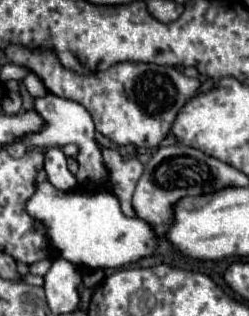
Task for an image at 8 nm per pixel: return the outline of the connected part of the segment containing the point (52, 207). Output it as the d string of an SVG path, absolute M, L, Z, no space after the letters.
M42 182L36 194L28 200L26 210L32 218L40 220L48 228L50 244L58 250L60 258L74 262L78 268L122 268L140 258L152 256L158 246L156 230L142 218L128 218L122 214L118 198L108 192L82 194L64 192L54 188L50 182Z

